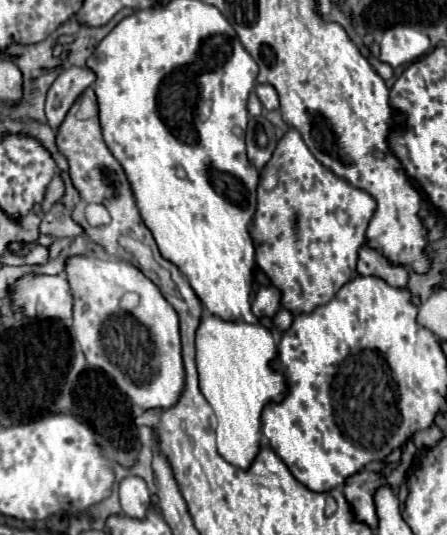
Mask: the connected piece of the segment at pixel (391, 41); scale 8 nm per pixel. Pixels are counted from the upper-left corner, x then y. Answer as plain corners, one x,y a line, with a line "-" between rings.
389,28
381,40
379,60
391,64
393,68
401,64
411,64
431,50
429,38
417,28

